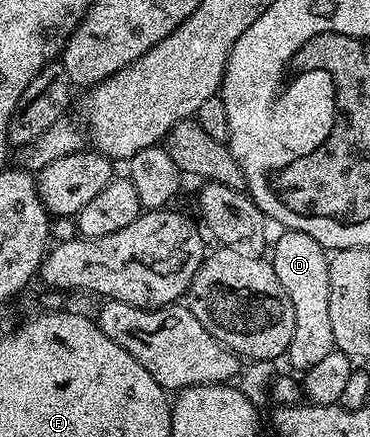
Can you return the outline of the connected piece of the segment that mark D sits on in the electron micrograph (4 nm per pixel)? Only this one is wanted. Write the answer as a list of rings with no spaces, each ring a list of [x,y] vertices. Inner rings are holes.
[[[284,230],[279,240],[274,240],[269,251],[269,262],[277,273],[277,281],[281,281],[281,289],[289,293],[289,301],[293,301],[295,324],[293,325],[293,341],[287,346],[286,362],[289,361],[296,367],[296,372],[308,371],[317,361],[329,357],[331,351],[336,350],[333,341],[333,328],[329,322],[329,255],[320,243],[313,241],[309,233]]]

